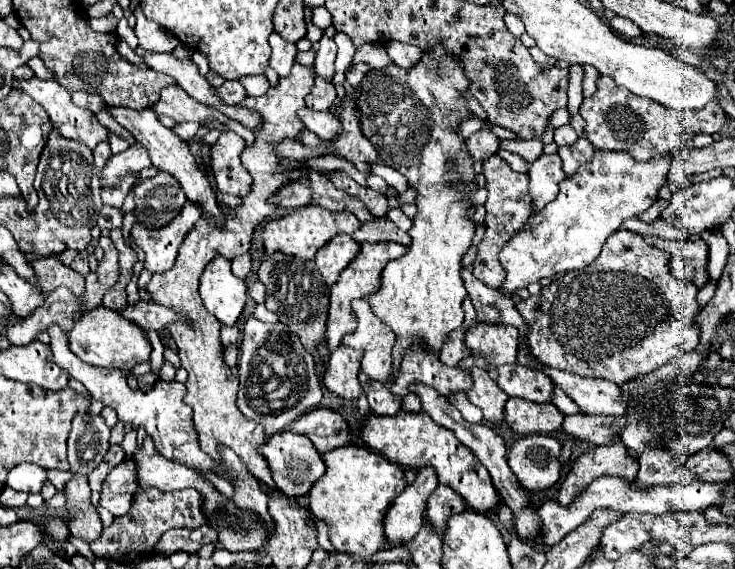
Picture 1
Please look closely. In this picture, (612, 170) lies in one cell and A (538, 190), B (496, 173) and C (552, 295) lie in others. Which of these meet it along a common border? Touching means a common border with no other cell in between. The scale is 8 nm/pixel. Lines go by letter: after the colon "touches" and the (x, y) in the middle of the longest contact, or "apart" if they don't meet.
A: touches (553, 198)
B: touches (504, 245)
C: touches (596, 257)

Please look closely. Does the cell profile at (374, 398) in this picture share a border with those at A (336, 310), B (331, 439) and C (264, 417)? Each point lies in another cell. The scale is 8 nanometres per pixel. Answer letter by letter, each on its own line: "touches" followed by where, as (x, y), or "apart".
A: apart
B: apart
C: apart

